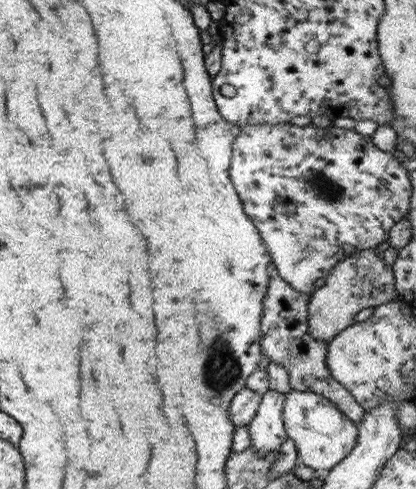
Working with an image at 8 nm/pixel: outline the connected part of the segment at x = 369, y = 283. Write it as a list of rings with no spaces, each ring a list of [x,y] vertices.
[[[374,249],[361,250],[351,257],[341,260],[329,274],[325,283],[314,290],[307,304],[307,330],[309,336],[327,344],[331,338],[344,328],[351,326],[355,314],[362,308],[376,307],[397,297],[394,290],[394,276],[391,266],[384,266],[382,255],[377,255]]]

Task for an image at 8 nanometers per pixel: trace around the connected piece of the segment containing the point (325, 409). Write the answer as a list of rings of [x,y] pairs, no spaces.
[[[290,390],[282,404],[282,423],[286,437],[293,441],[297,460],[315,472],[331,470],[352,448],[357,428],[334,404],[320,394]]]

